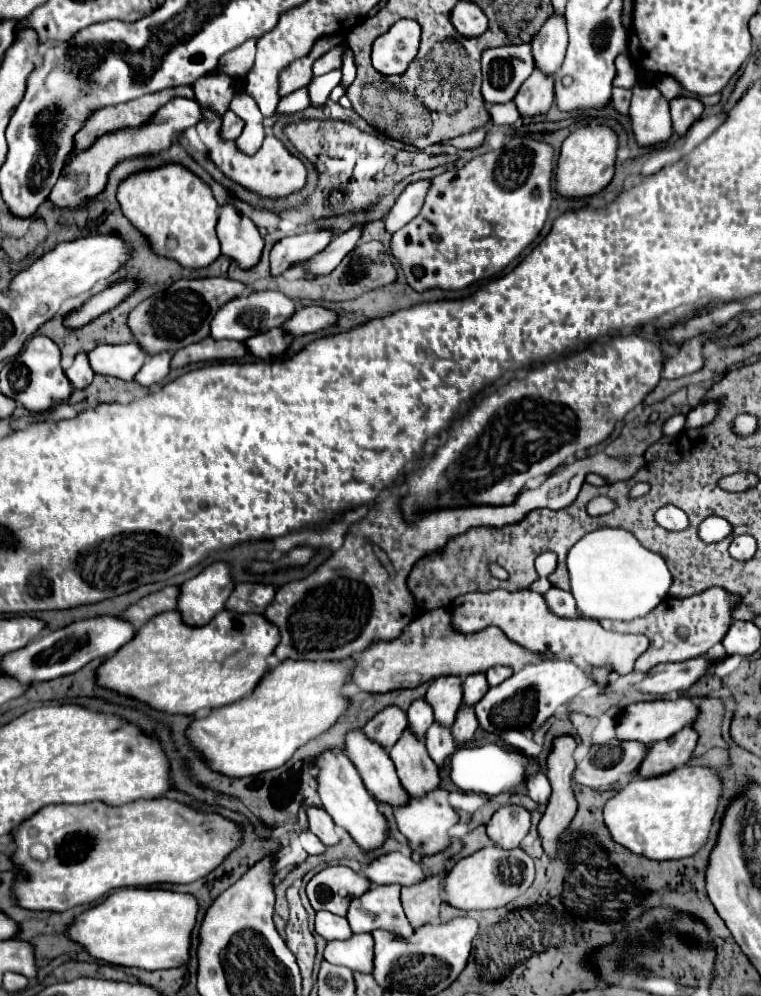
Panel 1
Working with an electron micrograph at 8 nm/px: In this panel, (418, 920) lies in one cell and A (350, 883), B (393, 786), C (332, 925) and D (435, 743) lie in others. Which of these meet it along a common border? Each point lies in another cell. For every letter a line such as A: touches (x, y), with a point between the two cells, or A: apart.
A: apart
B: apart
C: apart
D: apart

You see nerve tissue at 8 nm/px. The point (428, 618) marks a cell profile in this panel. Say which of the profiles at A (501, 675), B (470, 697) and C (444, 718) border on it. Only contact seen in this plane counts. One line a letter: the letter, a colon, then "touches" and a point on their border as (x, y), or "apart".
A: touches (500, 665)
B: touches (473, 674)
C: touches (445, 675)

